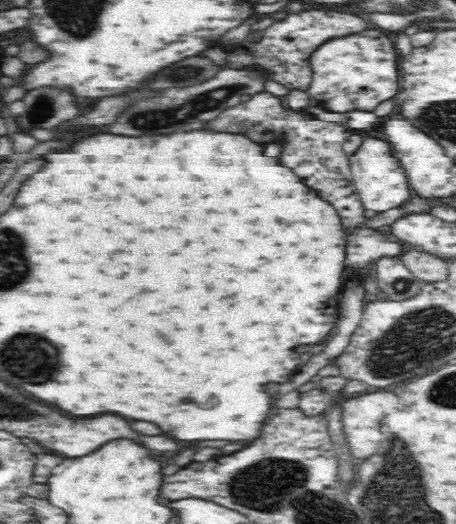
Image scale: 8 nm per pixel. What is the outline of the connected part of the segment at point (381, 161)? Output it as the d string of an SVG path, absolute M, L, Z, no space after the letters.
M366 137L360 149L354 155L350 155L349 166L354 187L366 209L372 209L380 214L399 208L414 196L404 169L399 159L393 156L387 141L376 139L376 137Z

